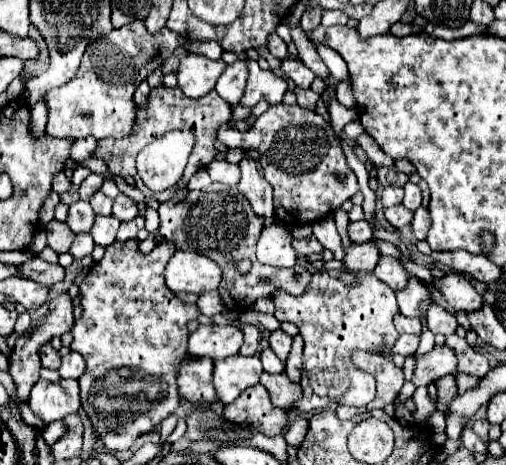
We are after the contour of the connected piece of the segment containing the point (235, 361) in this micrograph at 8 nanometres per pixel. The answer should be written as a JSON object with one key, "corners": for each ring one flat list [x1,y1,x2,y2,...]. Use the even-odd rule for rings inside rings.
{"corners":[[237,353,227,359,213,361,213,385,217,389,217,401,221,405,229,405,241,395,241,391,257,385,261,373,263,367,255,355,247,357]]}

